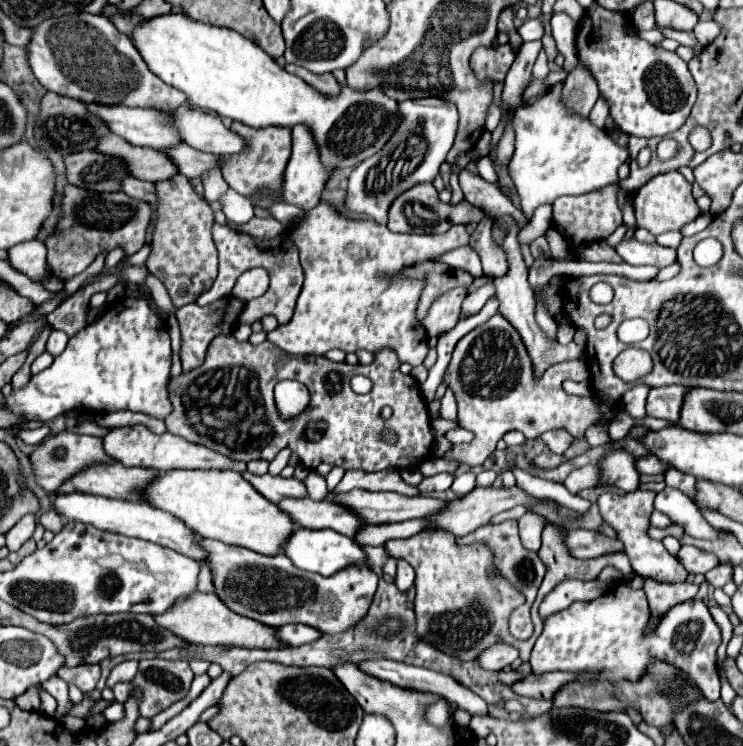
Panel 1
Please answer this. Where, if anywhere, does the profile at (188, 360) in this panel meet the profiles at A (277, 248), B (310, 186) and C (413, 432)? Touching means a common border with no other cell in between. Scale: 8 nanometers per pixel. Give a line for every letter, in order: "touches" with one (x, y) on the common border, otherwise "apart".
A: touches (213, 301)
B: apart
C: touches (206, 351)

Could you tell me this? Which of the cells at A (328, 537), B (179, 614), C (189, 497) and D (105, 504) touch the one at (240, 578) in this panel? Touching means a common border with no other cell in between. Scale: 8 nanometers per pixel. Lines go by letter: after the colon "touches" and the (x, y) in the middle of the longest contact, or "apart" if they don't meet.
A: touches (316, 572)
B: touches (239, 613)
C: touches (241, 546)
D: touches (201, 547)

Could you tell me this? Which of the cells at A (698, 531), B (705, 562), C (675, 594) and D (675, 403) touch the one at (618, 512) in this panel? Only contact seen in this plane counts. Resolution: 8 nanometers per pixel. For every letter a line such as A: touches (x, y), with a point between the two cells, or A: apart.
A: touches (653, 501)
B: touches (682, 565)
C: touches (665, 581)
D: apart

